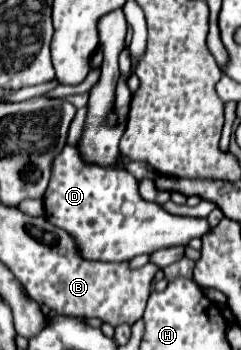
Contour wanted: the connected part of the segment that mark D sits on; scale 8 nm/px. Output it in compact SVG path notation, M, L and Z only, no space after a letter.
M66 146L54 160L52 178L44 194L45 217L50 224L70 232L88 260L122 262L160 248L186 246L192 238L202 238L212 230L206 218L176 216L156 202L148 202L138 192L138 180L126 170L86 168L78 160L78 148Z

